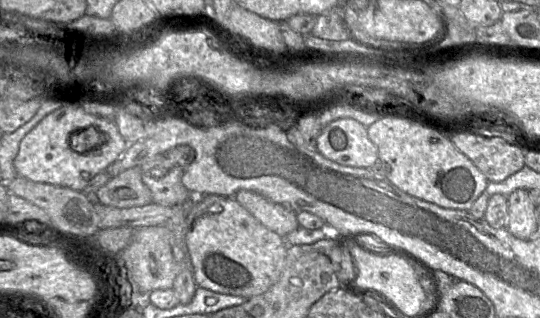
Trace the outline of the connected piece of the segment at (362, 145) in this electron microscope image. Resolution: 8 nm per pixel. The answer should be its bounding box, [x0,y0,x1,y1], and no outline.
[317,118,378,168]

